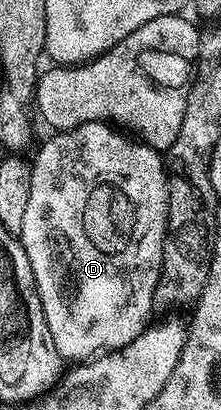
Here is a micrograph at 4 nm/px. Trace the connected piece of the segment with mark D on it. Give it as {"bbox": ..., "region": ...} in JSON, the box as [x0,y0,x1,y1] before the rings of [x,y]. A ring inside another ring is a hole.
{"bbox":[17,122,167,364],"region":[[[86,122],[86,123],[85,123],[85,124],[81,124],[81,125],[80,125],[80,126],[78,126],[78,127],[77,127],[77,128],[73,128],[73,129],[72,129],[72,130],[61,130],[61,131],[58,131],[58,132],[55,132],[55,133],[52,133],[52,134],[51,134],[51,135],[50,135],[50,136],[51,136],[51,137],[52,137],[52,138],[51,138],[51,139],[49,139],[49,140],[48,140],[48,142],[47,142],[47,143],[45,143],[45,144],[44,144],[44,146],[43,146],[43,147],[41,147],[41,148],[40,148],[40,150],[39,150],[39,155],[37,155],[37,156],[36,156],[36,158],[35,158],[35,164],[34,164],[34,162],[33,162],[33,165],[32,165],[32,166],[31,166],[31,167],[30,167],[30,169],[31,169],[31,183],[30,183],[30,184],[29,184],[29,204],[28,204],[28,205],[27,205],[27,206],[26,206],[26,207],[25,207],[25,221],[24,221],[24,222],[23,222],[23,223],[22,223],[22,224],[21,224],[21,232],[20,232],[20,233],[19,233],[19,235],[17,235],[17,237],[18,237],[18,239],[19,239],[19,241],[20,241],[20,242],[22,242],[22,244],[23,244],[23,247],[24,247],[24,248],[25,248],[25,252],[26,252],[26,253],[27,253],[27,255],[28,255],[28,256],[29,256],[29,260],[30,260],[30,261],[31,261],[31,267],[32,267],[32,268],[33,268],[33,276],[34,276],[34,277],[35,277],[35,283],[36,283],[36,284],[37,284],[37,292],[38,292],[38,293],[39,293],[39,295],[40,295],[40,296],[41,296],[41,308],[42,308],[42,309],[43,309],[43,311],[44,311],[44,312],[45,312],[45,324],[49,324],[49,336],[53,336],[53,344],[54,344],[54,345],[55,345],[55,347],[56,347],[56,348],[57,348],[57,352],[58,352],[58,353],[59,353],[59,357],[60,357],[60,358],[62,358],[62,359],[64,359],[64,360],[70,360],[70,358],[72,358],[72,359],[71,359],[71,360],[70,360],[70,361],[71,361],[71,362],[72,362],[72,363],[75,363],[75,364],[78,364],[78,363],[80,363],[80,362],[82,362],[82,361],[84,361],[84,360],[90,360],[90,359],[92,359],[92,358],[94,358],[94,357],[96,357],[96,356],[98,356],[98,355],[100,355],[100,354],[106,354],[106,353],[107,353],[107,351],[109,351],[109,350],[120,350],[120,348],[121,348],[121,347],[123,347],[123,346],[124,346],[124,345],[125,345],[125,344],[129,344],[129,343],[130,343],[130,342],[132,342],[132,341],[133,341],[133,340],[137,340],[137,336],[141,336],[141,332],[142,332],[142,331],[143,331],[143,330],[146,330],[146,329],[147,329],[147,327],[148,327],[148,325],[149,325],[149,323],[150,323],[150,322],[151,322],[151,321],[152,321],[152,318],[151,318],[151,305],[153,305],[153,304],[154,304],[154,302],[155,302],[155,294],[156,294],[156,298],[157,298],[157,291],[158,291],[158,290],[159,290],[159,275],[160,275],[160,274],[162,274],[162,273],[163,273],[163,237],[165,237],[165,235],[167,235],[167,171],[166,171],[166,169],[165,169],[165,158],[164,158],[164,155],[163,155],[163,154],[162,154],[162,153],[160,153],[160,151],[157,151],[157,150],[155,150],[155,149],[153,149],[153,148],[152,148],[152,146],[149,146],[149,145],[147,145],[147,143],[146,143],[146,142],[141,142],[141,141],[138,141],[138,140],[136,140],[136,139],[135,139],[135,138],[134,138],[134,137],[131,137],[131,136],[128,136],[128,135],[127,135],[127,134],[126,134],[126,133],[123,133],[123,132],[120,132],[120,131],[119,131],[119,130],[118,130],[118,129],[116,129],[116,127],[115,127],[115,126],[114,126],[114,125],[111,125],[111,124],[108,124],[108,123],[106,123],[106,122]]]}

